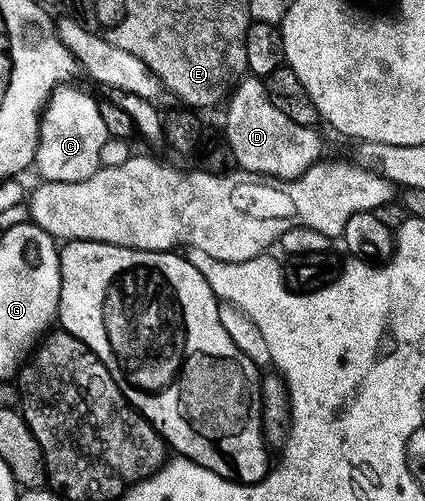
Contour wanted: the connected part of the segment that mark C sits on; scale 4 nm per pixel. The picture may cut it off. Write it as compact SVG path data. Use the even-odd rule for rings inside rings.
M73 83L58 85L41 110L35 169L46 181L79 183L91 179L91 175L101 168L99 151L103 151L103 143L110 135L107 127L103 127L103 115L99 115L98 98L75 86Z

